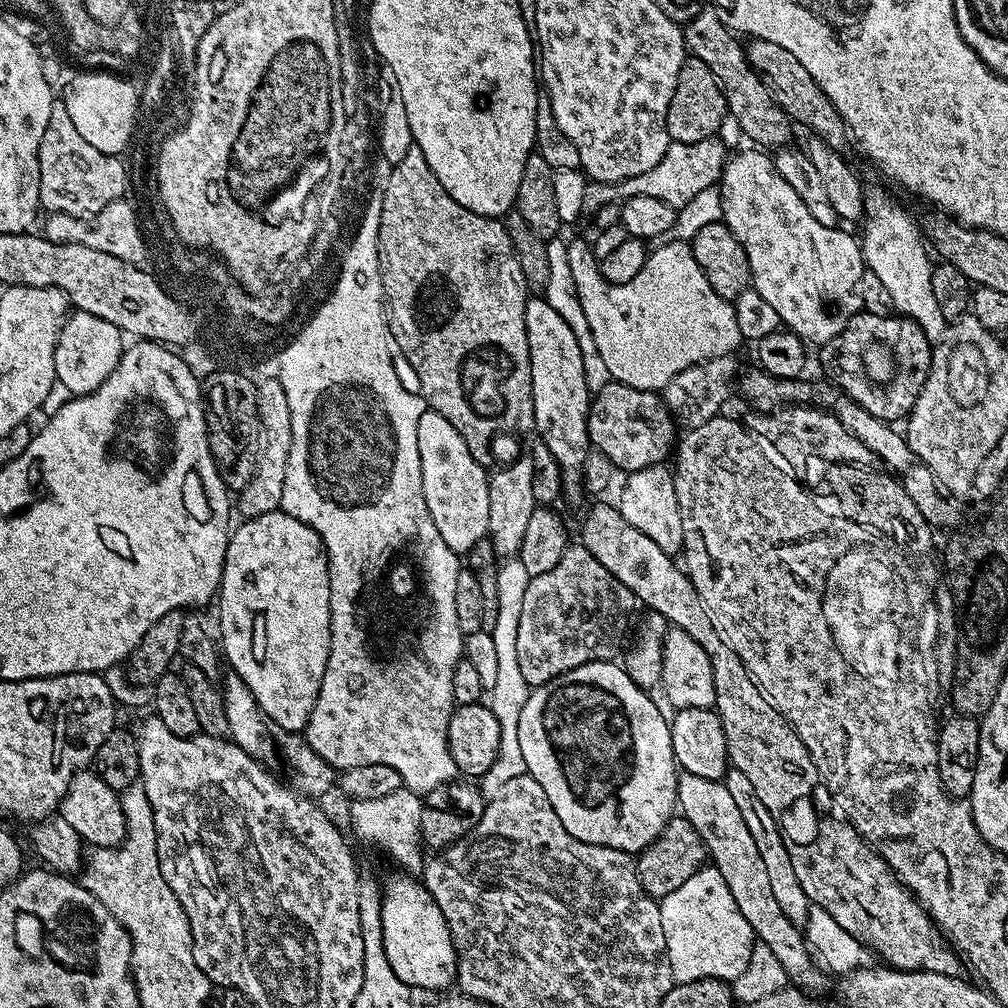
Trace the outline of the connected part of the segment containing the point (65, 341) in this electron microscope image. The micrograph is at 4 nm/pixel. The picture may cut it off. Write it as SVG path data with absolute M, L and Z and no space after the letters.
M73 311L60 328L54 350L54 370L59 387L64 387L73 397L98 390L98 386L110 378L114 366L118 366L125 347L126 336L118 330L118 326L106 322L106 318L94 318L94 314Z

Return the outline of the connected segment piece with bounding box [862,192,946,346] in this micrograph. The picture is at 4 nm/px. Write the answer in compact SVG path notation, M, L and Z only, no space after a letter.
M880 192L873 196L871 193L870 202L864 205L864 216L862 251L867 271L882 278L882 286L886 286L890 294L893 309L899 315L913 320L935 346L944 336L946 322L942 318L942 310L938 310L938 302L934 302L934 290L930 290L934 264L933 261L928 261L930 252L917 221L915 224L902 205L895 204L890 197L883 196Z

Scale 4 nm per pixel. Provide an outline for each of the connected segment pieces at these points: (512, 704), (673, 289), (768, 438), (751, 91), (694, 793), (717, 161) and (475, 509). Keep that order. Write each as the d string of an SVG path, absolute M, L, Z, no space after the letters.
M516 556L507 557L499 563L496 571L496 603L495 626L491 632L494 638L494 647L497 651L497 681L488 694L488 705L498 720L502 735L499 739L498 757L484 776L479 779L478 787L485 803L494 801L500 795L508 782L527 773L525 758L522 755L522 746L518 739L518 720L522 714L522 707L528 700L530 691L527 682L522 676L522 670L518 667L517 658L517 632L519 614L522 610L524 593L530 582L531 576L526 571L522 562Z
M671 240L664 242L669 242L669 244L664 244L661 248L651 249L641 272L632 278L630 282L626 282L624 285L615 284L614 287L608 288L608 304L604 304L604 312L600 312L600 304L588 304L588 308L592 308L592 312L588 312L588 315L586 315L586 322L590 322L590 334L594 334L594 346L598 346L598 354L602 354L602 362L606 362L606 370L610 370L612 380L617 384L634 386L638 390L646 390L647 392L664 390L680 371L686 370L687 367L692 367L695 364L700 364L704 360L735 353L737 351L736 347L741 347L742 344L735 307L718 294L714 294L710 282L706 282L706 274L702 274L702 266L698 266L698 262L694 262L691 243L684 241L683 244L680 240Z
M781 406L775 412L752 414L752 417L746 420L746 427L749 432L759 437L772 452L780 448L788 458L798 460L801 457L815 458L825 460L828 463L858 464L861 466L868 466L873 463L872 452L854 434L842 426L831 411L823 412L820 408L808 407Z
M709 6L705 12L697 11L691 20L683 25L684 46L691 55L696 56L706 66L710 66L710 74L724 91L724 100L728 104L728 112L736 119L736 127L752 140L760 144L776 144L784 146L789 143L788 115L772 101L772 95L764 89L760 76L748 64L748 57L742 44L739 44L737 33L720 21L720 12Z
M679 771L676 776L676 798L680 814L694 826L702 838L711 865L722 875L734 898L736 909L752 928L753 935L777 955L778 962L786 971L789 983L808 994L820 994L826 986L827 973L815 966L811 949L796 924L790 923L781 906L771 893L771 881L767 878L766 865L759 856L758 846L735 805L730 790L723 781L698 778L689 771Z
M715 139L703 140L698 143L669 143L666 154L659 160L658 166L651 167L643 174L634 178L624 179L620 183L602 182L605 188L616 192L616 201L623 202L630 197L644 196L661 198L671 208L683 210L694 201L704 190L712 187L721 179L726 163L726 148Z
M426 410L418 418L418 458L422 462L422 490L442 542L458 554L467 554L474 542L488 536L490 522L489 473L466 450L466 442L442 414Z

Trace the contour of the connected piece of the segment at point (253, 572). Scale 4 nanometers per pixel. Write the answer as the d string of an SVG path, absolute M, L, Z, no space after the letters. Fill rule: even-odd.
M279 510L270 514L262 514L245 519L228 537L228 549L224 559L224 569L220 579L220 636L218 632L218 643L222 649L223 659L226 661L235 675L246 682L250 694L258 702L258 706L264 711L265 717L273 725L281 728L284 734L303 733L308 724L310 714L314 710L314 702L318 698L318 690L322 686L322 678L326 674L326 662L330 658L330 578L328 577L328 555L324 549L324 543L320 535L306 522L298 522L298 518L290 518L290 514Z

